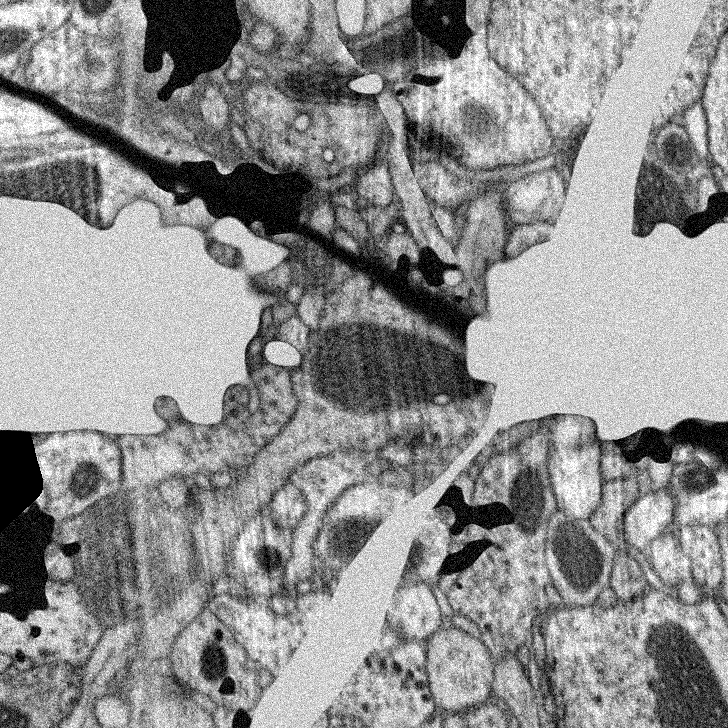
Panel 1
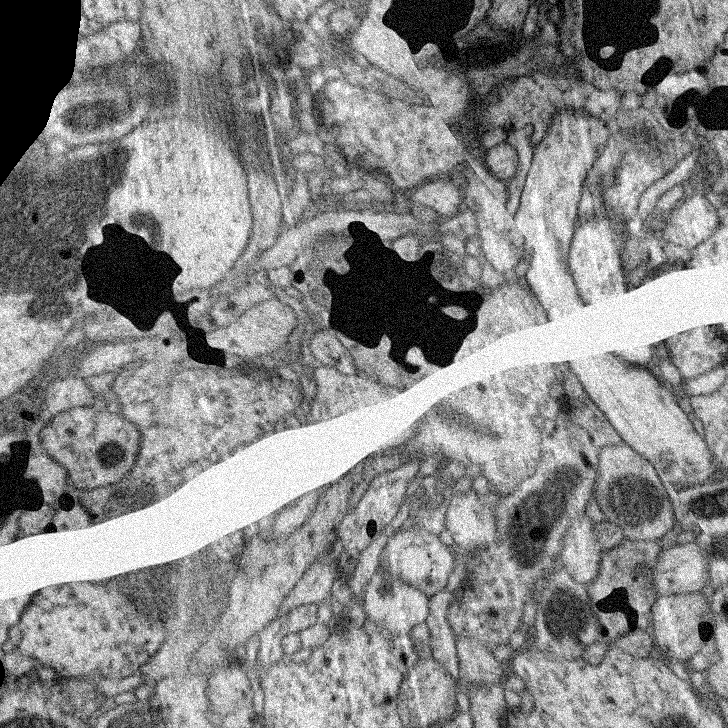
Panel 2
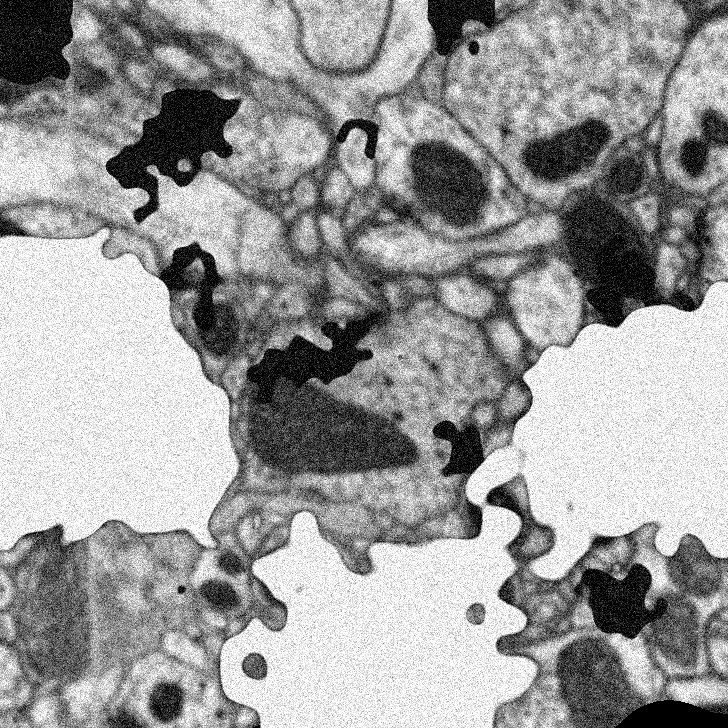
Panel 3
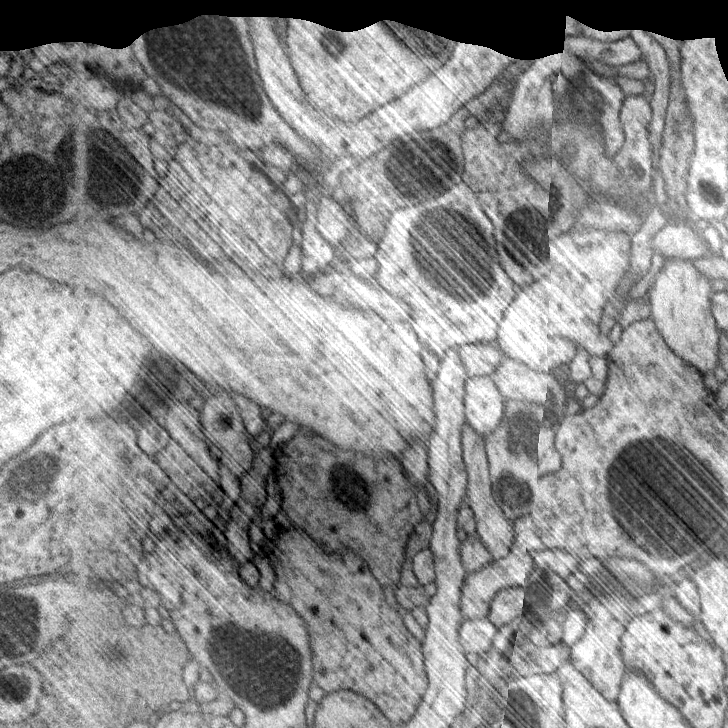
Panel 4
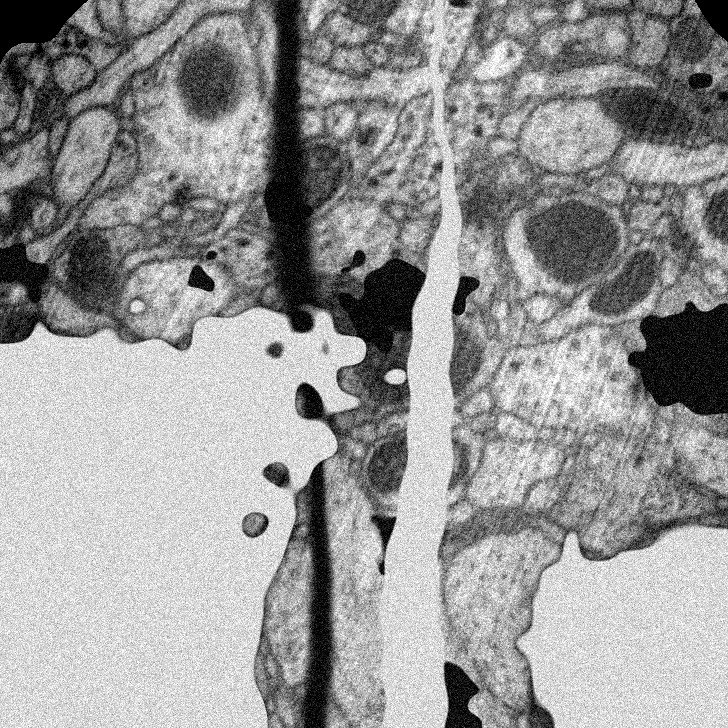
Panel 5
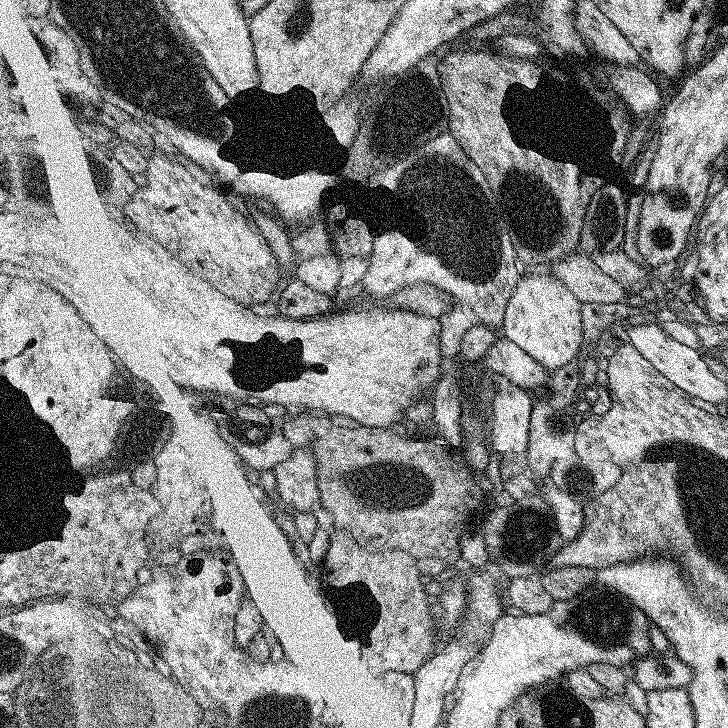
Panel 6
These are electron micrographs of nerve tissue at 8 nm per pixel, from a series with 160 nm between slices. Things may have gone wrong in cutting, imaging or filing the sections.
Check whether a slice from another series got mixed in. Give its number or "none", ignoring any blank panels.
none

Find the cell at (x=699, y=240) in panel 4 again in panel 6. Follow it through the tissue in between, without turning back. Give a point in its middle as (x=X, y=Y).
(x=587, y=281)

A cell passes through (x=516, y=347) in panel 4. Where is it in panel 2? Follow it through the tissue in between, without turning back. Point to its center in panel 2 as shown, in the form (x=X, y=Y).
(x=597, y=254)

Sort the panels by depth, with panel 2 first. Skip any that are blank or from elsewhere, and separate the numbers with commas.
2, 1, 3, 5, 6, 4

